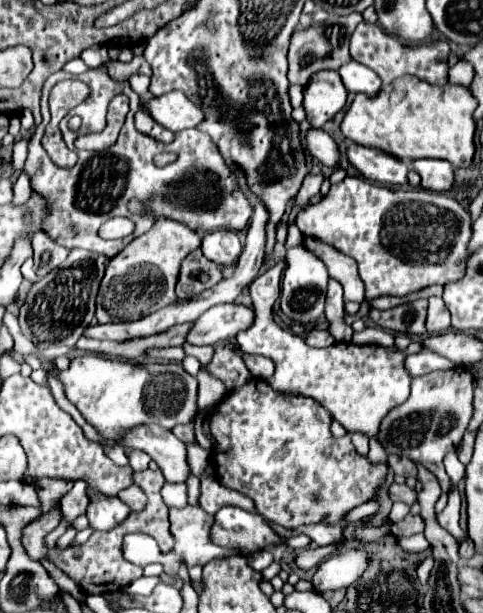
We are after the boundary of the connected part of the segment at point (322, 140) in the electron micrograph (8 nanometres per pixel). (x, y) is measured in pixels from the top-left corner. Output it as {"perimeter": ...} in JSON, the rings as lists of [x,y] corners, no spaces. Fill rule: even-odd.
{"perimeter":[[[308,129],[306,135],[306,151],[316,157],[326,167],[338,165],[338,145],[336,141],[322,129]]]}

